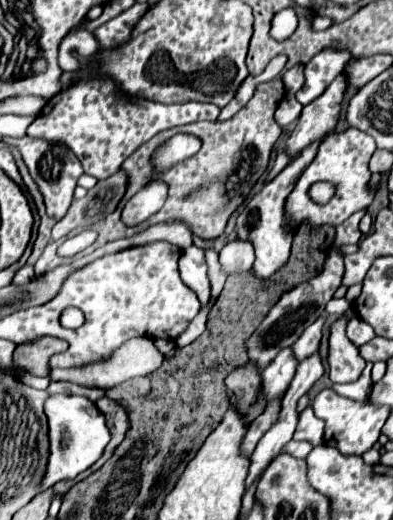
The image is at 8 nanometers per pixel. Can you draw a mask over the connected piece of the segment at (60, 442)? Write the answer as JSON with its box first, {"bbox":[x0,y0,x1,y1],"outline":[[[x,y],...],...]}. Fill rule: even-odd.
{"bbox":[43,395,109,489],"outline":[[[53,395],[45,401],[45,415],[49,419],[51,457],[47,465],[47,483],[43,483],[43,489],[63,479],[75,479],[79,473],[89,469],[99,459],[105,445],[109,443],[109,431],[105,427],[103,415],[95,407],[95,403],[91,403],[85,397]],[[59,415],[67,415],[67,419],[61,419]]]}

